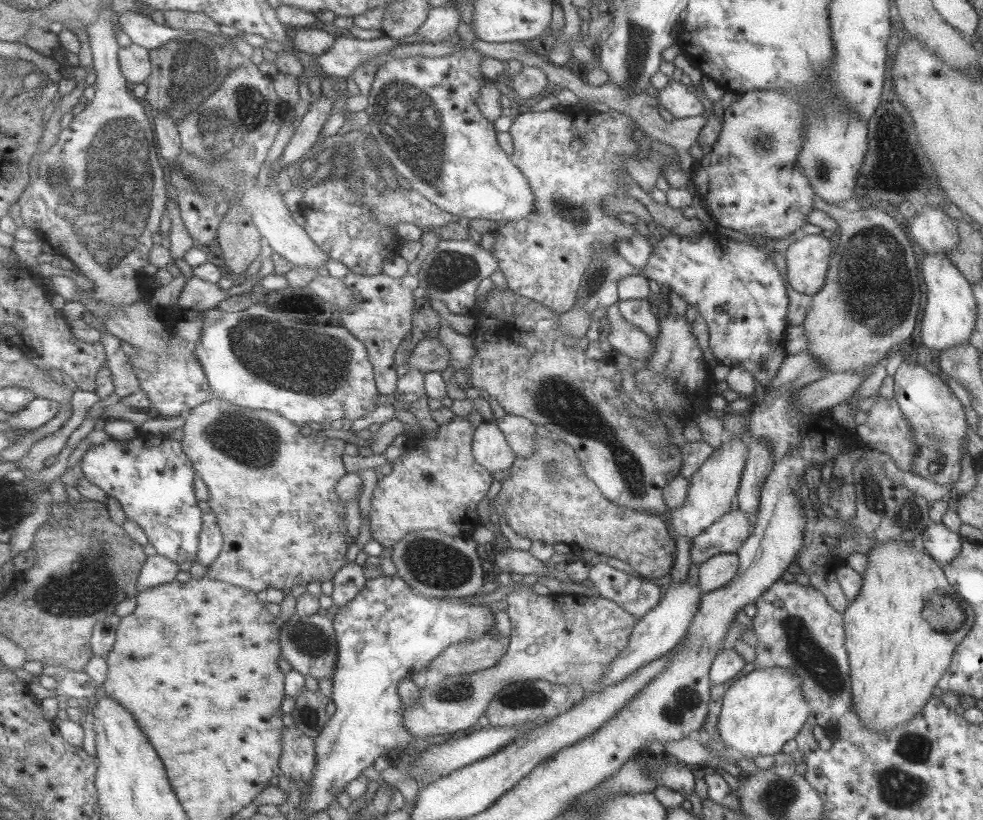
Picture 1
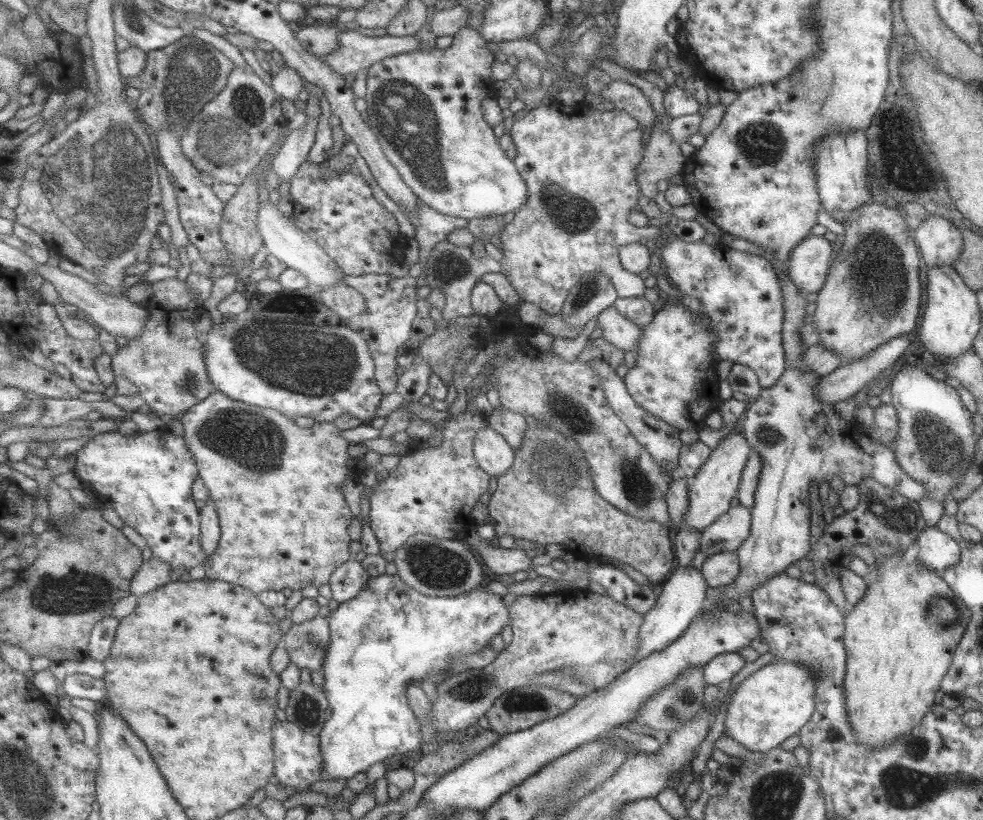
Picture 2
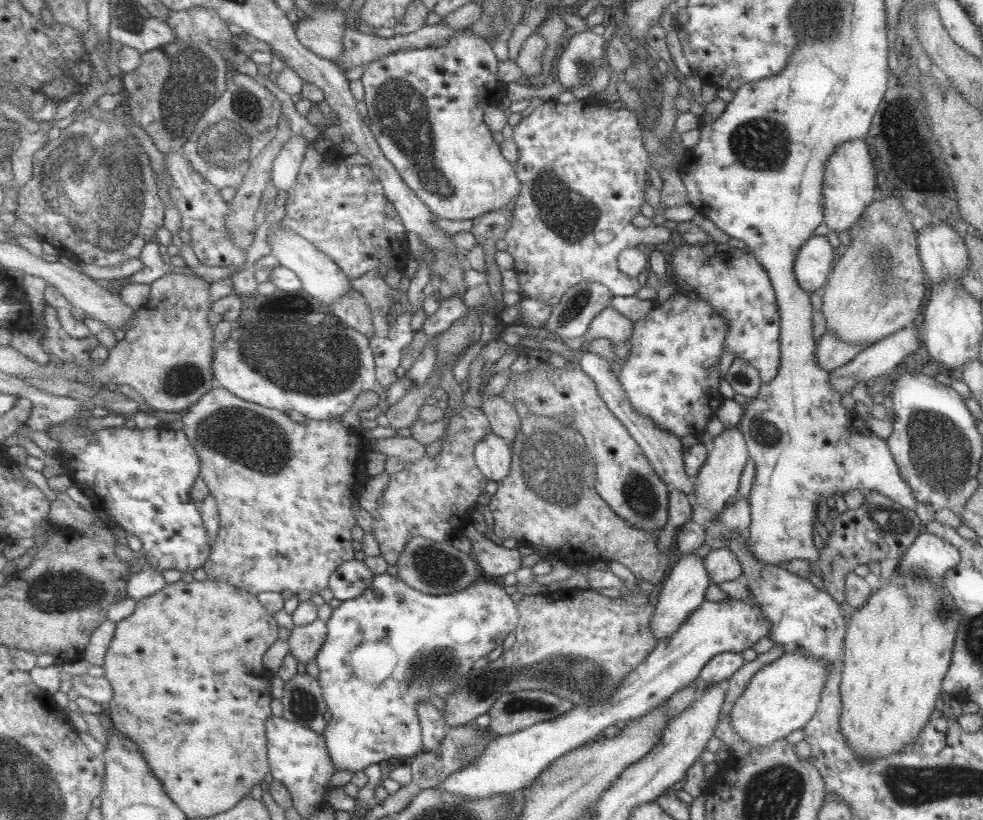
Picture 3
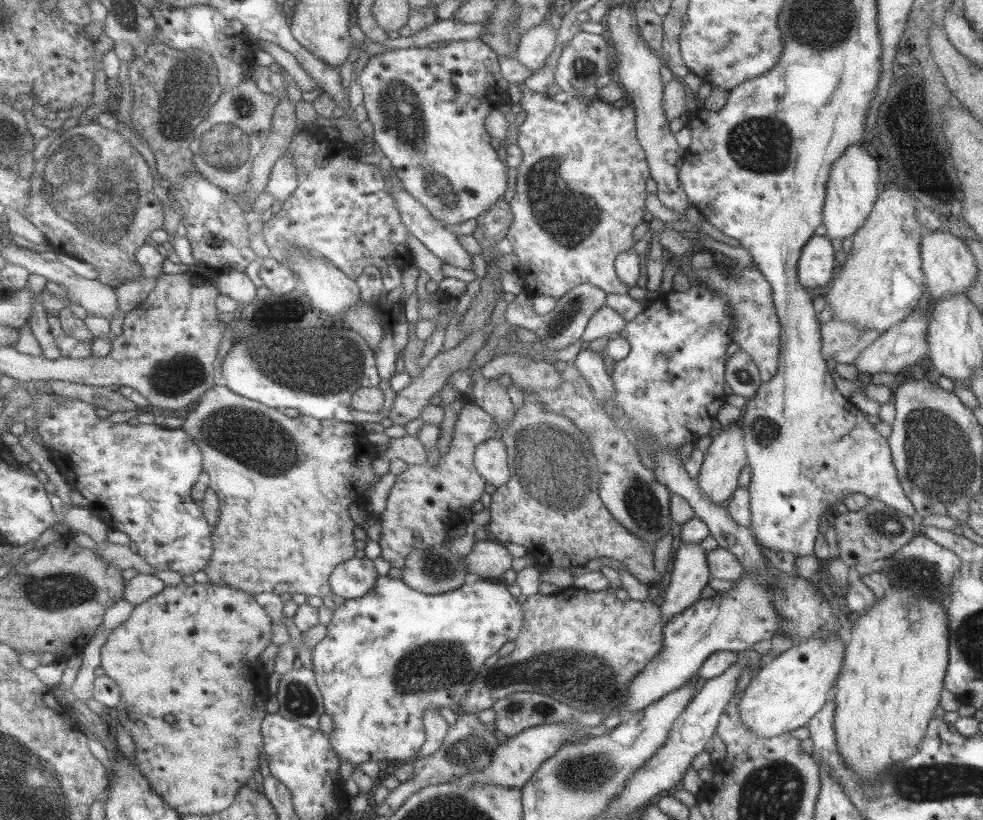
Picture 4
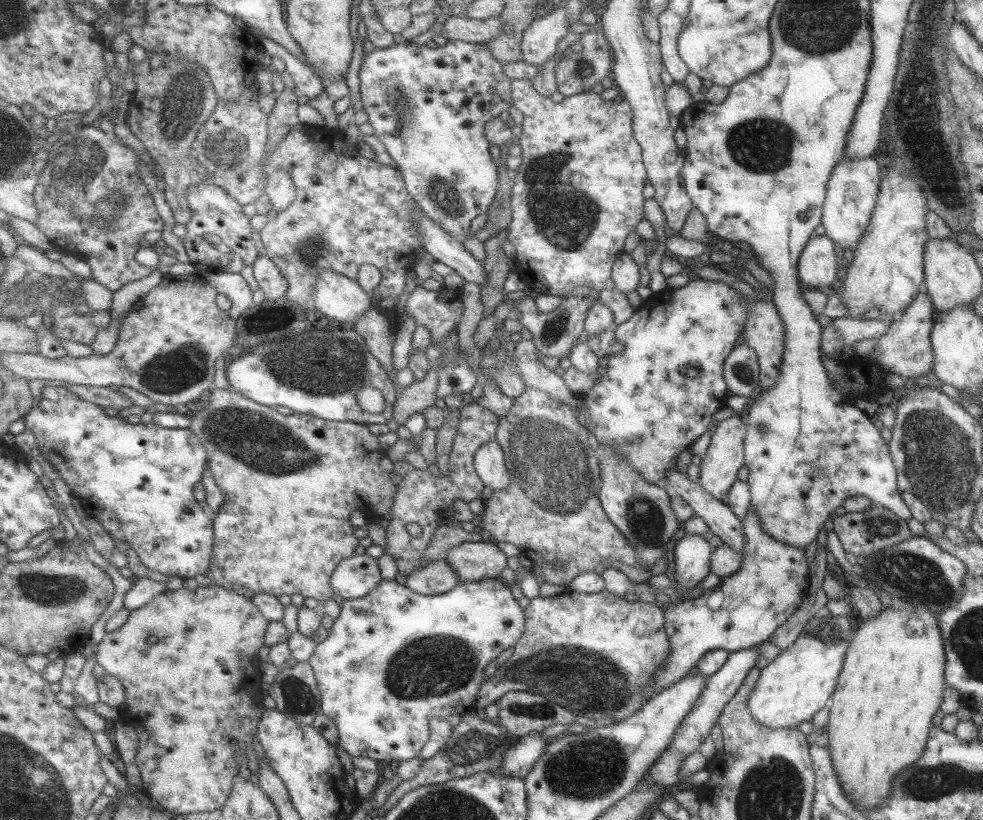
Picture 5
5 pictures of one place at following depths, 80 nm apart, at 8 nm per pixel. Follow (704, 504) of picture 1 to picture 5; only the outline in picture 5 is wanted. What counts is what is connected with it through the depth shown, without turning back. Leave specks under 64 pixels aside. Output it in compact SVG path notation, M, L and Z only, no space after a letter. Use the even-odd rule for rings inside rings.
M731 415L723 420L718 420L715 430L713 430L705 456L700 463L698 483L704 491L707 491L717 500L725 500L727 489L737 479L739 468L744 466L744 446L743 437L746 432L746 424L739 415Z

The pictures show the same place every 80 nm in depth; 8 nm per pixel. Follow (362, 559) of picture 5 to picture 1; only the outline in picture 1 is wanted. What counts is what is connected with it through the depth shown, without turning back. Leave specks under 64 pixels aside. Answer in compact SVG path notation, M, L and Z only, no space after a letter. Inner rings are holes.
M351 561L341 568L333 580L333 603L341 608L349 604L365 587L368 578L363 565Z

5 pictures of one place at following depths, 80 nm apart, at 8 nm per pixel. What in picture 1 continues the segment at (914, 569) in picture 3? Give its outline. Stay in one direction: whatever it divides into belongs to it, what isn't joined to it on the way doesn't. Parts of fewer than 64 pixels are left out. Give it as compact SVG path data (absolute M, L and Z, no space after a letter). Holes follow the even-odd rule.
M929 523L921 534L924 551L941 567L951 562L960 551L961 537L942 523Z

